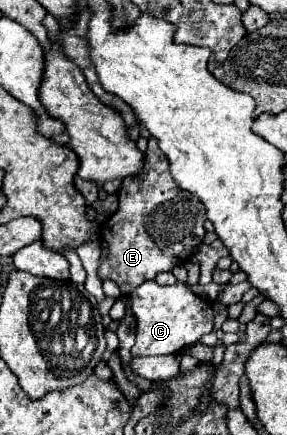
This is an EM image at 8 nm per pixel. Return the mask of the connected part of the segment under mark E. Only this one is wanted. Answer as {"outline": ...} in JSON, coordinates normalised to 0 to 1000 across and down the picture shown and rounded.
{"outline":[[[519,315],[505,347],[512,384],[484,411],[436,411],[415,434],[415,476],[373,499],[352,522],[352,554],[366,559],[345,605],[352,646],[394,641],[422,674],[449,678],[498,646],[540,641],[561,623],[596,623],[672,591],[672,577],[714,549],[714,471],[659,439],[610,425],[589,398],[589,366],[547,338],[547,320]]]}

